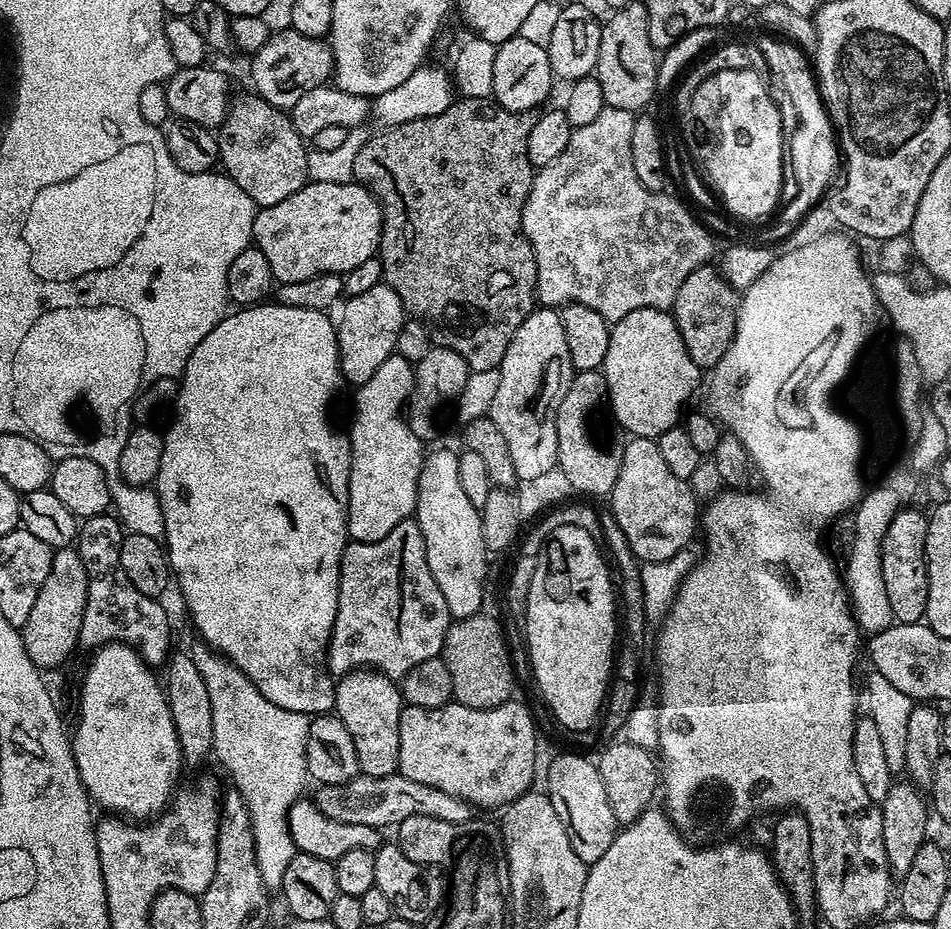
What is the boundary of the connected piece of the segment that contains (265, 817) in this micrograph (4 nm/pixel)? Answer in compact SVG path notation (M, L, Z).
M196 642L190 655L202 674L210 696L213 715L214 756L224 763L232 775L231 787L246 802L252 819L254 850L258 862L258 874L269 890L279 889L286 874L286 866L298 851L288 829L288 812L294 801L301 799L304 783L309 783L306 766L306 738L310 717L294 710L282 710L274 706L238 666L234 666L219 652L213 652L207 644Z

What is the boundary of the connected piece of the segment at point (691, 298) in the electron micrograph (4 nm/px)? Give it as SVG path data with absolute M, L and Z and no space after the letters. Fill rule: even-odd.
M705 266L694 270L690 278L678 286L678 294L670 311L678 326L678 334L682 334L686 354L690 354L701 370L711 370L728 349L728 343L736 332L736 312L739 308L737 289L725 282L715 267Z

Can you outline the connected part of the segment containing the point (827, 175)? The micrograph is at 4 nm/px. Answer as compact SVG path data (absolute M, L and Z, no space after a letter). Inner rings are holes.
M793 100L793 107L797 108L799 128L788 140L788 166L790 174L798 182L798 192L779 209L778 217L780 216L781 222L770 232L778 242L786 239L805 215L825 197L831 189L832 180L839 175L842 162L835 125L831 118L820 124L820 116L827 116L828 111L812 112L812 108L808 108L808 100L800 100L800 104Z

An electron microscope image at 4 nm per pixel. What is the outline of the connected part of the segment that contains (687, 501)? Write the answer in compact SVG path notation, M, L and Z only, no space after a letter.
M632 436L629 441L624 444L618 478L610 493L610 509L637 561L644 564L662 562L685 551L692 535L695 532L697 535L698 500L689 487L689 481L674 478L662 454L658 454L655 439Z

